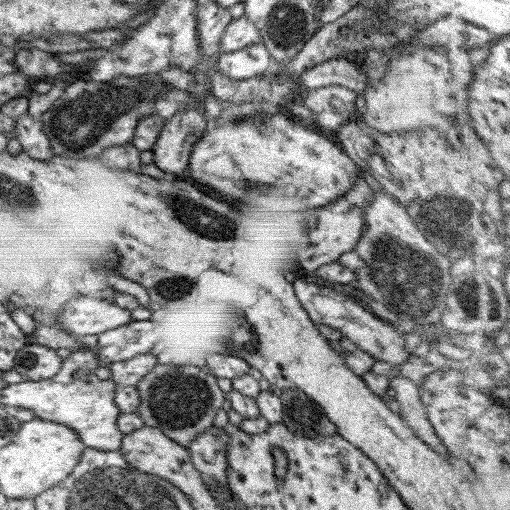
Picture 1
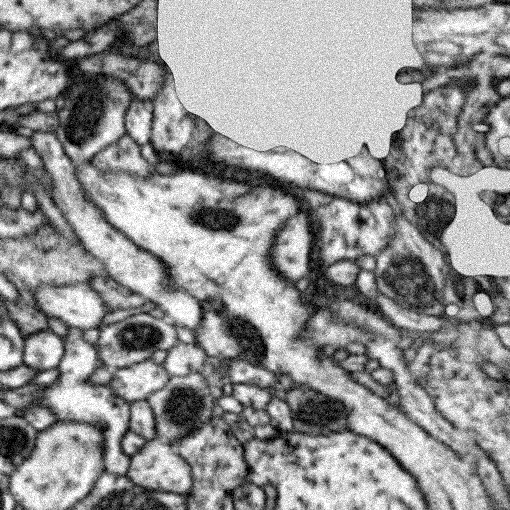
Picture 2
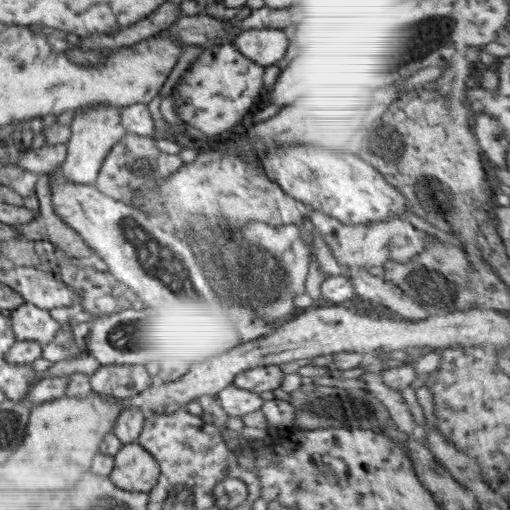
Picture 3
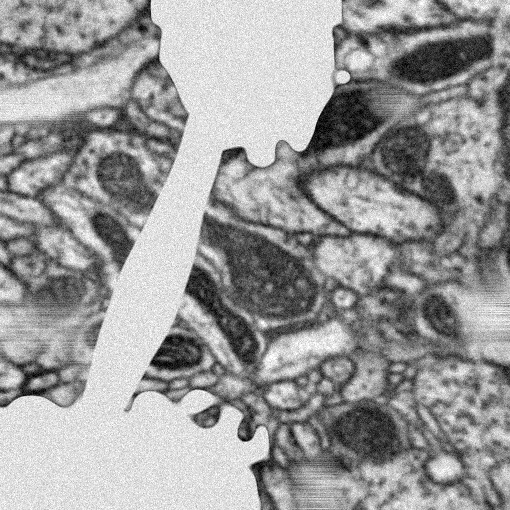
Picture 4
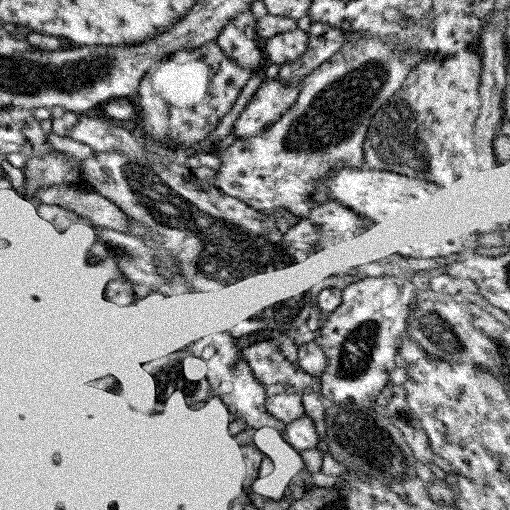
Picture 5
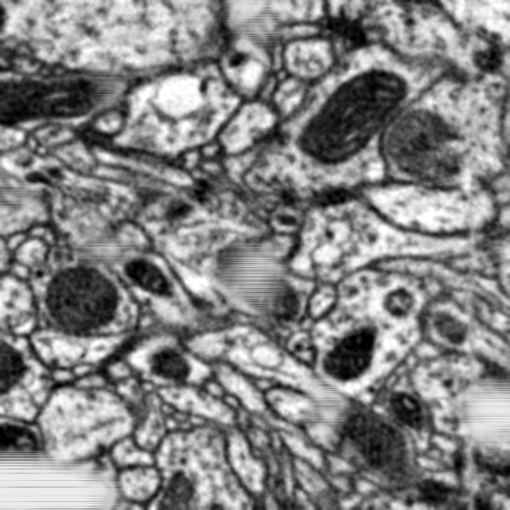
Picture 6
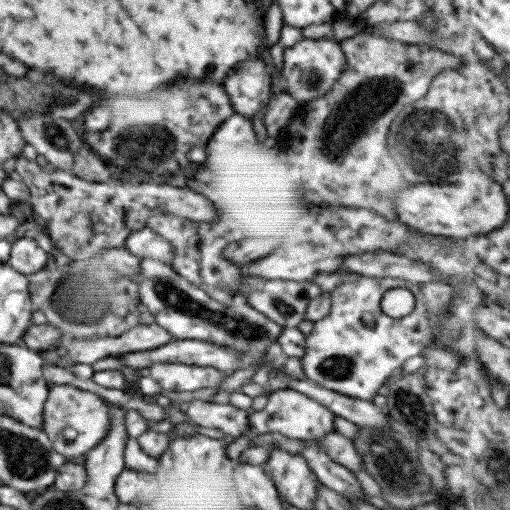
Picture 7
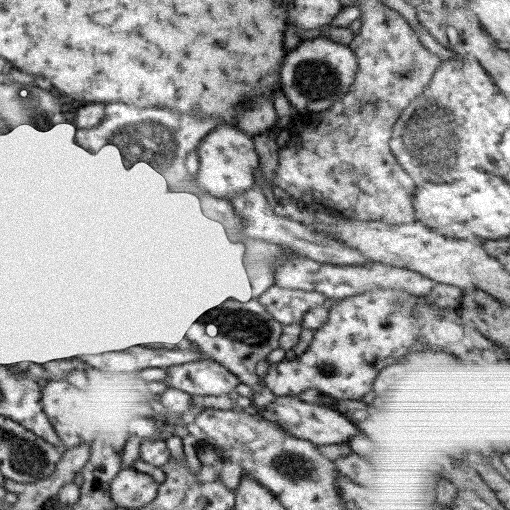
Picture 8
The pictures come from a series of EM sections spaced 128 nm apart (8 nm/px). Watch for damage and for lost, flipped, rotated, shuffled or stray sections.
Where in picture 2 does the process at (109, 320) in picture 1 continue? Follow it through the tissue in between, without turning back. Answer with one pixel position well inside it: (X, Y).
(79, 306)

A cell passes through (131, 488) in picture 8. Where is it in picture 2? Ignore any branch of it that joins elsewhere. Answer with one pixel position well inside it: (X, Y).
(154, 465)

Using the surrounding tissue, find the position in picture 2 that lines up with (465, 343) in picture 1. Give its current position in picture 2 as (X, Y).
(458, 329)

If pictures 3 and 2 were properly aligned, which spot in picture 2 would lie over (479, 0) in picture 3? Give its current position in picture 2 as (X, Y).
(509, 14)

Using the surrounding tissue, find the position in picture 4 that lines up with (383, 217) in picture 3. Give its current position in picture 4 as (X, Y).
(390, 226)

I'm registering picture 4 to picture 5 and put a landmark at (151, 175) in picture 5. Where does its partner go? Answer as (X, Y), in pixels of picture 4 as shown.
(130, 174)

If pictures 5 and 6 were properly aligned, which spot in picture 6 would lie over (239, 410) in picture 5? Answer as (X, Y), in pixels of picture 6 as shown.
(232, 391)

